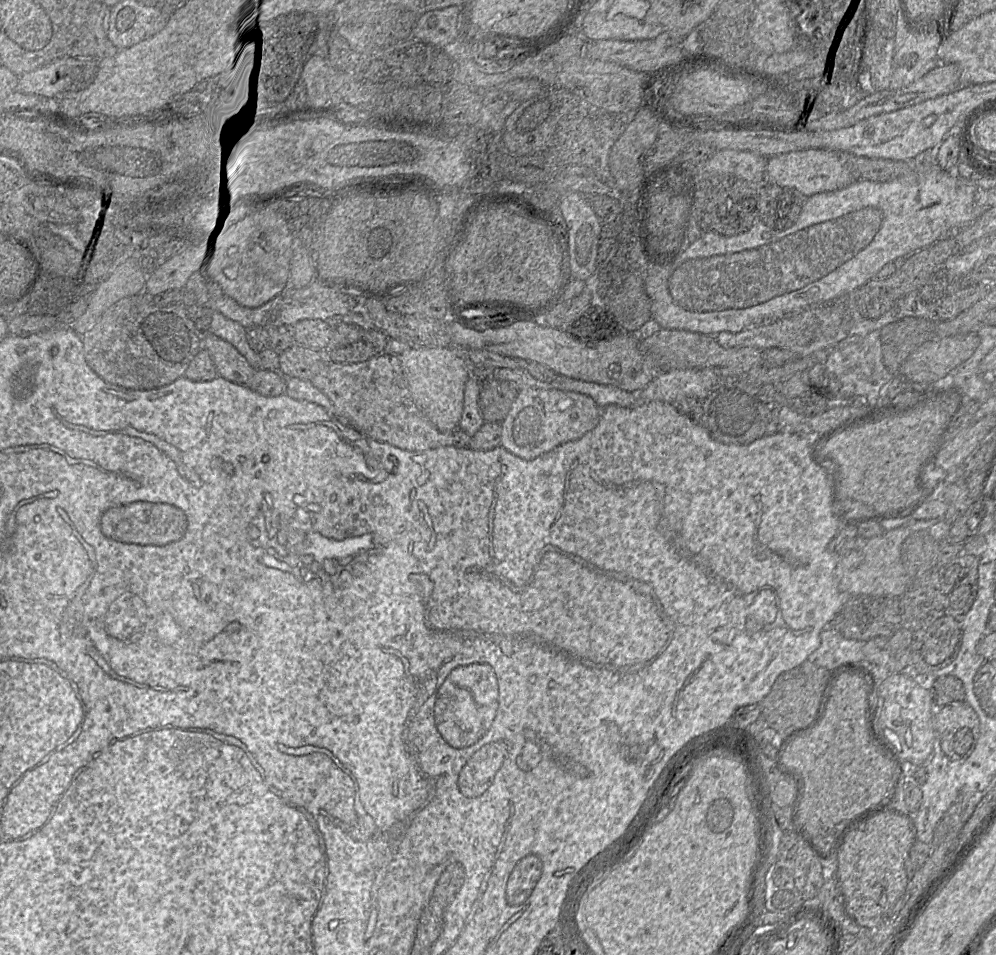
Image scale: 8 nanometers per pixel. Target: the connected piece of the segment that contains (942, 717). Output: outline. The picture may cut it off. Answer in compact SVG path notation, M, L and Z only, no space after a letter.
M954 701L935 707L934 730L942 751L952 760L966 760L974 751L980 720L966 701Z

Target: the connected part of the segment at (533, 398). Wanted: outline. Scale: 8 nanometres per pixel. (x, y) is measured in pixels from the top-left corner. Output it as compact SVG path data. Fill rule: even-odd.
M520 386L516 399L505 419L501 422L502 444L520 457L532 460L565 442L581 438L595 428L599 422L602 409L590 396L578 392Z

